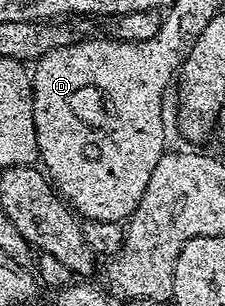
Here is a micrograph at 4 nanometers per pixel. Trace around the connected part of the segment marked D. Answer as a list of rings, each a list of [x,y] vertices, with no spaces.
[[[158,26],[153,32],[154,38],[146,38],[143,42],[113,42],[110,38],[94,38],[88,42],[80,40],[72,46],[50,52],[39,59],[33,67],[34,123],[36,124],[38,157],[55,191],[62,195],[62,201],[69,205],[75,215],[83,219],[92,222],[116,223],[129,219],[144,196],[144,188],[148,188],[148,180],[152,180],[152,171],[156,169],[160,156],[167,149],[166,122],[162,119],[162,104],[164,105],[164,95],[169,88],[171,71],[184,60],[182,54],[174,54],[174,34],[170,34],[170,26],[166,26],[165,29]]]

